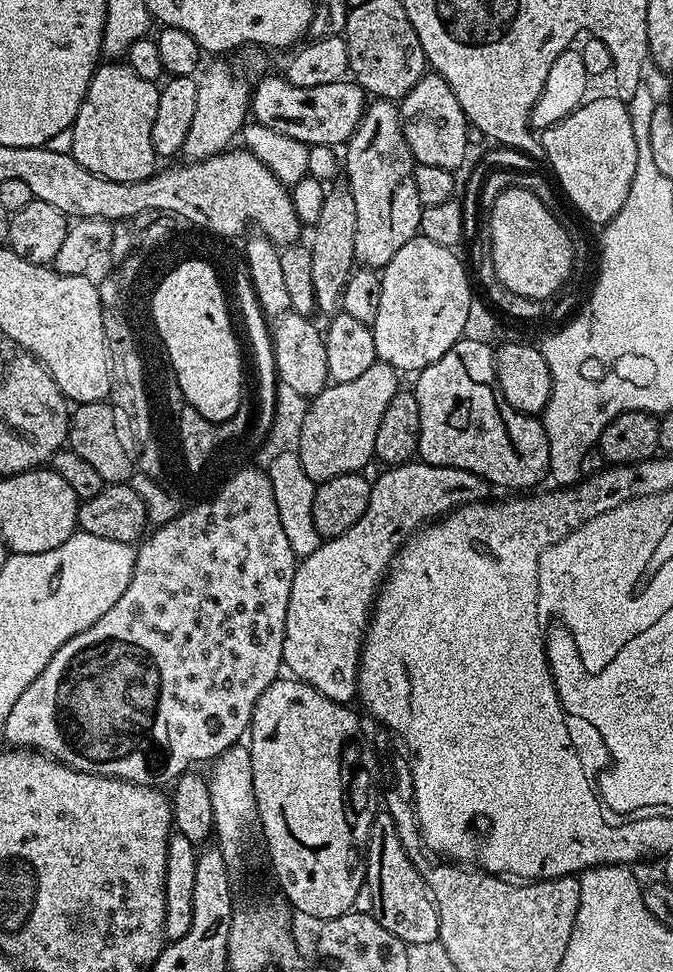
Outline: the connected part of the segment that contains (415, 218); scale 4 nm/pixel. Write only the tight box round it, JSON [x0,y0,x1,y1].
[342,99,420,270]

